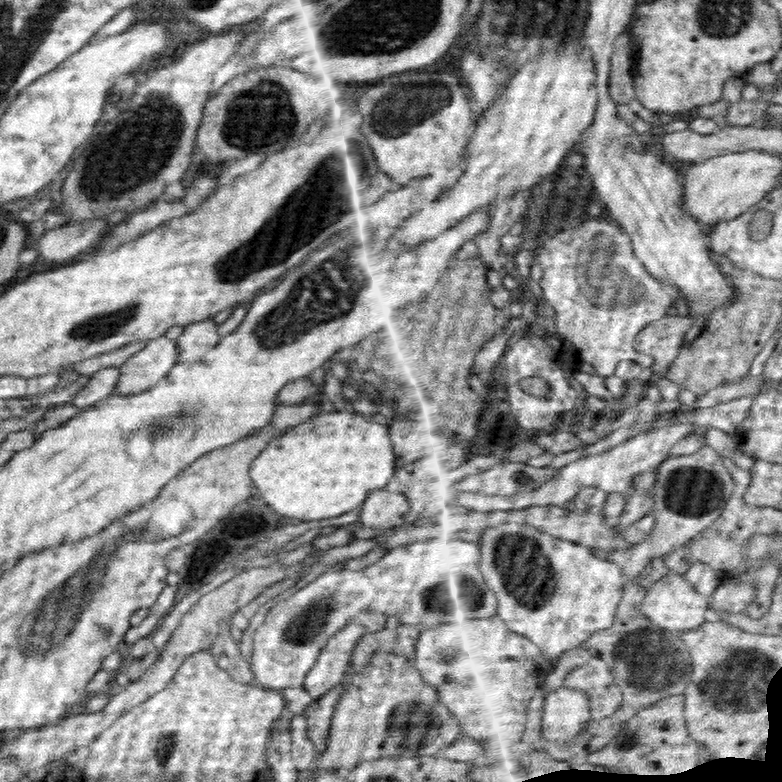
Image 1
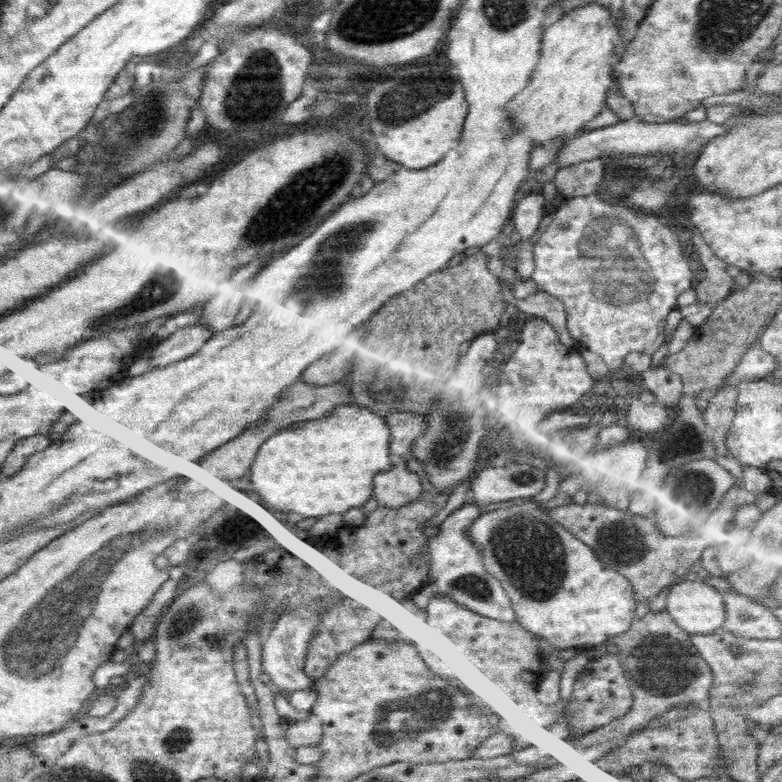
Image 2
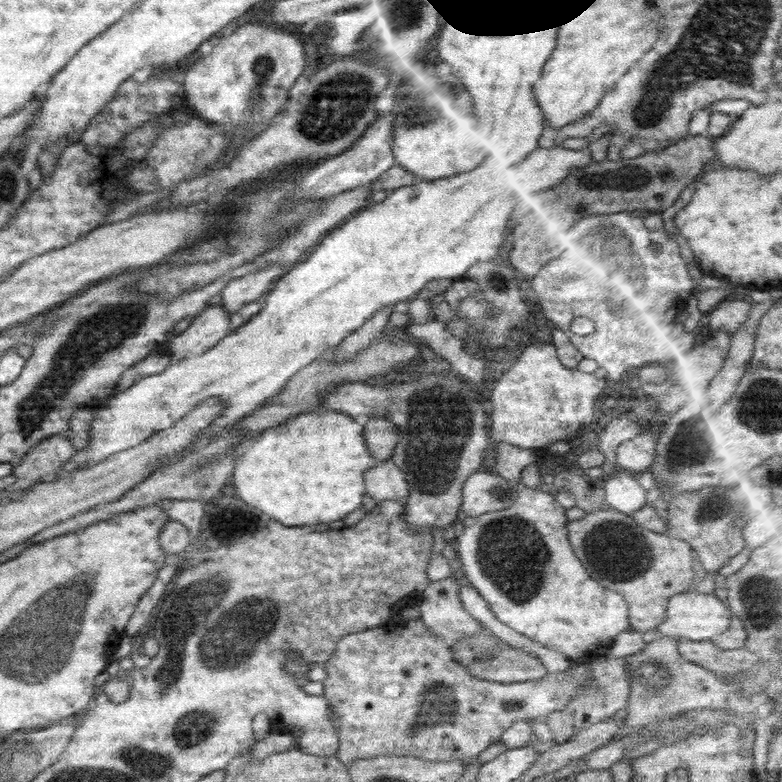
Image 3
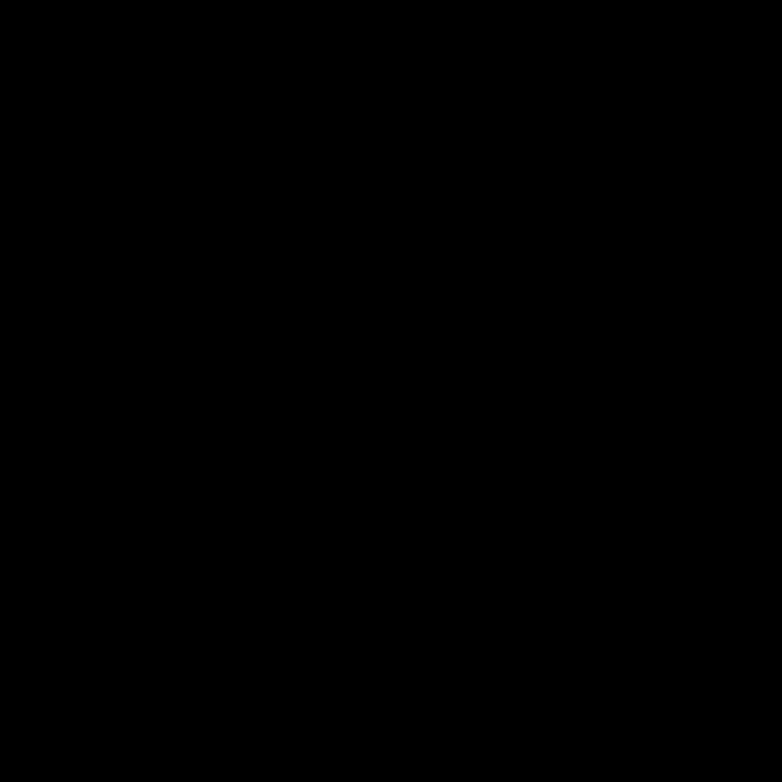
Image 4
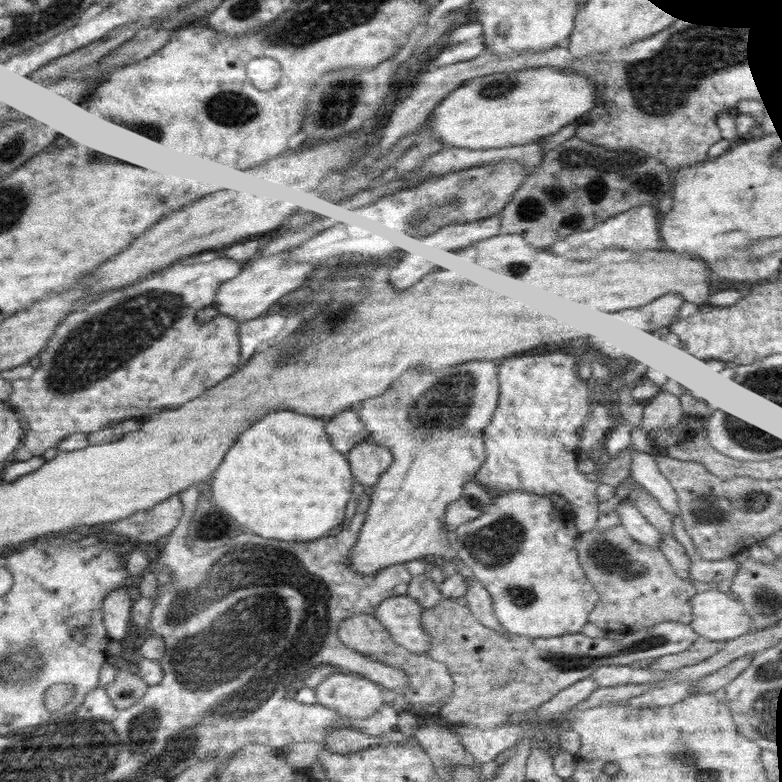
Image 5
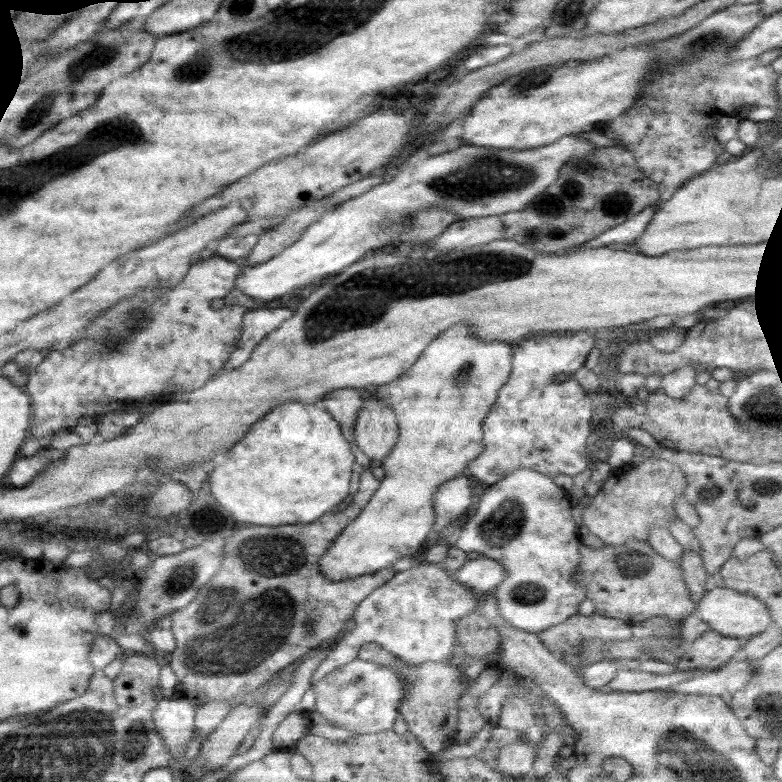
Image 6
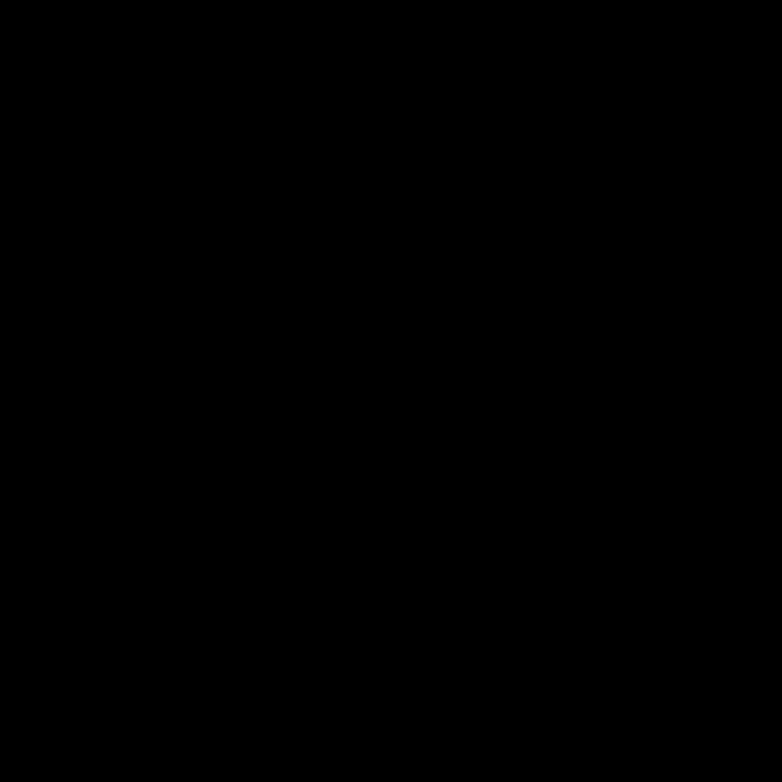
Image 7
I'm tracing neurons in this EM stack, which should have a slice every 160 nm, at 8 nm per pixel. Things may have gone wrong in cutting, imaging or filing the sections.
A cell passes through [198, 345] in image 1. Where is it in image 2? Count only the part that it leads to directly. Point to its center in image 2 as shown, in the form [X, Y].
[221, 312]

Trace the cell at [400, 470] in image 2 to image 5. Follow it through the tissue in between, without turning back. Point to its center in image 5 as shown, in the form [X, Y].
[370, 463]

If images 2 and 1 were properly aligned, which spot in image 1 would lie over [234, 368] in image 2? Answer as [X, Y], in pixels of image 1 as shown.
[226, 374]

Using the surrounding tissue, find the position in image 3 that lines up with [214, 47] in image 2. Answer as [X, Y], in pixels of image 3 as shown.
[218, 65]

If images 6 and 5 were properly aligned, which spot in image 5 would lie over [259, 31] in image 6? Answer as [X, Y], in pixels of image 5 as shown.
[263, 21]

